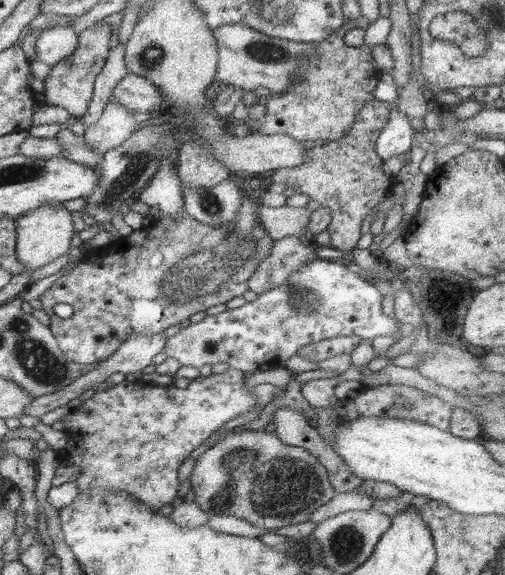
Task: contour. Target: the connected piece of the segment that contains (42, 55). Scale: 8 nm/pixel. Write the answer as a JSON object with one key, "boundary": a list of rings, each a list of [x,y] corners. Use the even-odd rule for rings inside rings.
{"boundary":[[[70,26],[47,28],[36,41],[36,59],[53,67],[78,48],[78,34]]]}

